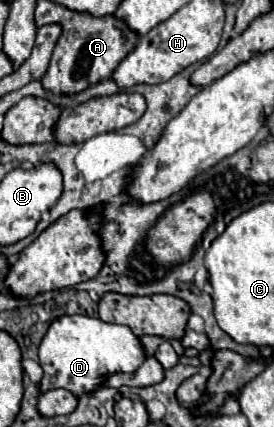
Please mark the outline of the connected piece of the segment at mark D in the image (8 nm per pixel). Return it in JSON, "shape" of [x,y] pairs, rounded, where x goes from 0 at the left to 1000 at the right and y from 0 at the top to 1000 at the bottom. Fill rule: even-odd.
{"shape":[[[274,735],[223,740],[186,754],[172,782],[150,796],[139,836],[164,871],[142,899],[150,923],[193,909],[237,909],[274,927],[303,927],[369,909],[398,876],[493,871],[529,848],[529,820],[471,763],[398,759],[361,745]]]}

